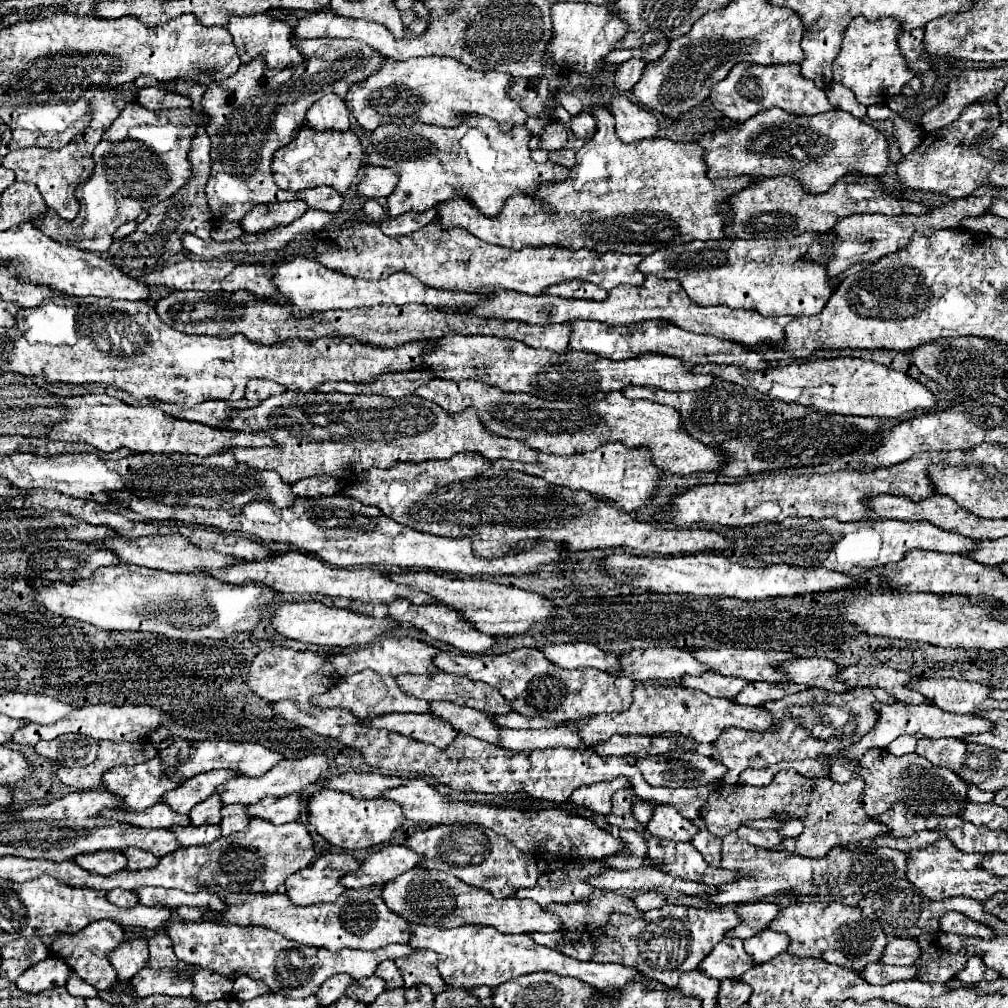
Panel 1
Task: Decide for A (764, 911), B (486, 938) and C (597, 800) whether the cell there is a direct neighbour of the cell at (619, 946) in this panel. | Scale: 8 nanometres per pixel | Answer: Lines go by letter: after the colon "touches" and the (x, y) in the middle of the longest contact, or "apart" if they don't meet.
A: touches (738, 922)
B: touches (624, 965)
C: apart

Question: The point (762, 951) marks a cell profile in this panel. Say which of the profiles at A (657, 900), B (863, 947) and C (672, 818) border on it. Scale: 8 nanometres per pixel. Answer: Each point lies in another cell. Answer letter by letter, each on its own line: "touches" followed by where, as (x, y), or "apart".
A: apart
B: touches (782, 933)
C: apart

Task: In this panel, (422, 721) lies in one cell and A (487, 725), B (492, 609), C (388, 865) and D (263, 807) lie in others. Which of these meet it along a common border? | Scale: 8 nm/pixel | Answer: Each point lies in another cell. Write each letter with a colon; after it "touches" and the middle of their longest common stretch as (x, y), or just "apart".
A: touches (444, 721)
B: apart
C: apart
D: apart

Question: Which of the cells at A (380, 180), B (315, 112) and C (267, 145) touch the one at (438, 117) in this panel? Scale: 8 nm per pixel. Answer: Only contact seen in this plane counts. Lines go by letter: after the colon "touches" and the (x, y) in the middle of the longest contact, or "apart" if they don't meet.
A: apart
B: touches (346, 105)
C: touches (365, 77)

